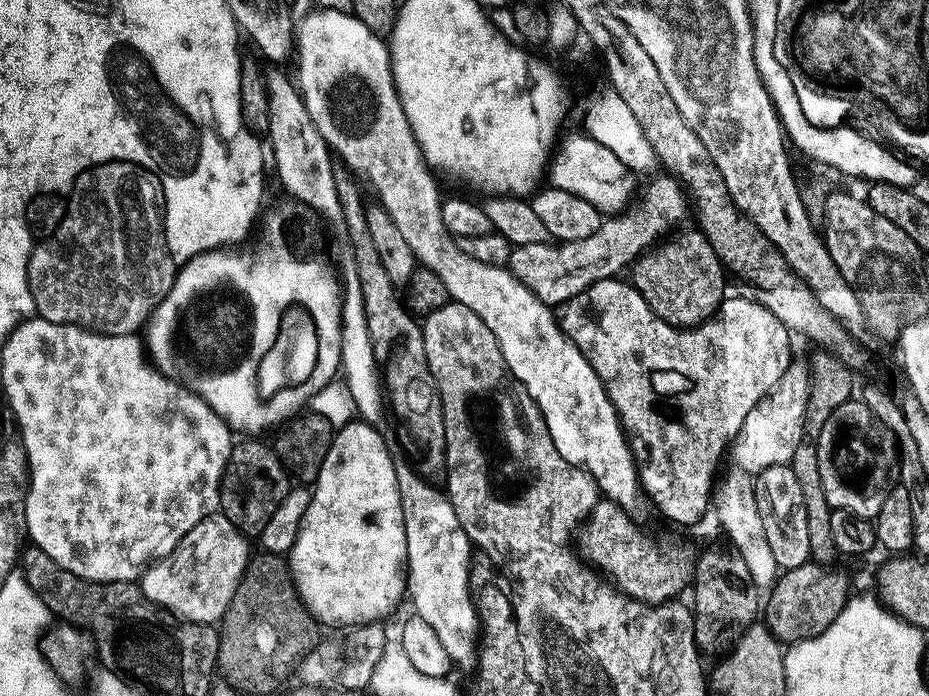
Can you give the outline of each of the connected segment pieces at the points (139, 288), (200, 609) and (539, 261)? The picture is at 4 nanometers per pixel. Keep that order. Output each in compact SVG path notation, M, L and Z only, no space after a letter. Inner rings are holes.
M109 160L107 164L96 164L78 177L67 197L64 217L58 230L54 230L50 238L39 241L28 259L28 285L34 298L36 316L46 322L74 326L78 326L80 308L86 310L86 290L80 290L86 288L86 278L88 282L96 282L96 290L100 278L100 292L102 278L112 278L116 286L132 290L142 298L142 304L151 306L152 308L142 308L142 314L151 317L153 308L170 290L173 272L174 261L168 253L168 243L164 237L162 189L147 168L125 160Z
M219 514L204 516L198 526L174 546L172 553L145 571L138 587L150 603L157 604L160 607L157 609L165 613L195 624L215 625L224 619L230 598L234 598L234 590L238 590L238 582L250 559L248 544L249 537L240 532L230 518Z
M605 219L600 229L590 234L590 238L581 240L517 244L512 249L506 267L543 304L562 305L585 292L591 284L619 277L625 271L620 265L620 224L612 224Z

